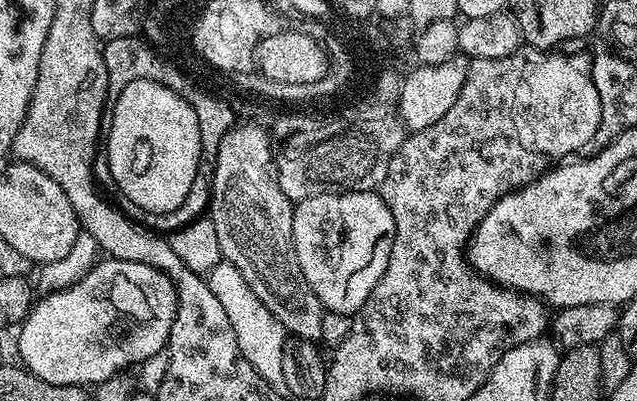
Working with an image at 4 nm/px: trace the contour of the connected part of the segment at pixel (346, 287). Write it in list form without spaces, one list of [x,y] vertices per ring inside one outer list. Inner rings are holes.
[[[329,191],[327,193],[315,193],[314,196],[307,197],[304,201],[295,202],[292,211],[292,246],[296,252],[296,263],[302,271],[304,281],[312,288],[314,295],[320,300],[320,304],[325,310],[355,315],[366,303],[370,291],[374,291],[378,279],[382,279],[382,275],[386,271],[386,263],[390,259],[392,240],[394,239],[394,215],[390,215],[390,207],[386,207],[386,203],[380,198],[379,192],[364,192],[368,191]]]

